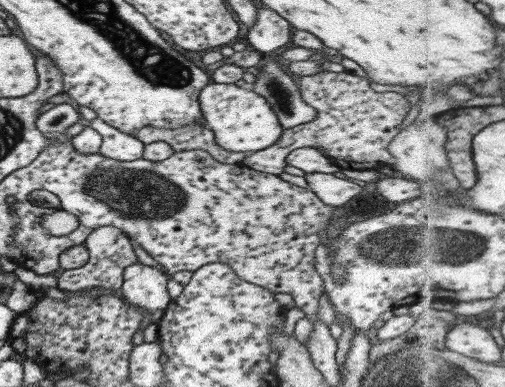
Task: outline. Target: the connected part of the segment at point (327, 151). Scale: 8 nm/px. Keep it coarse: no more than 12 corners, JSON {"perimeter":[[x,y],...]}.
{"perimeter":[[346,70],[303,76],[312,122],[283,129],[242,164],[281,175],[322,150],[340,170],[393,163],[412,97]]}

